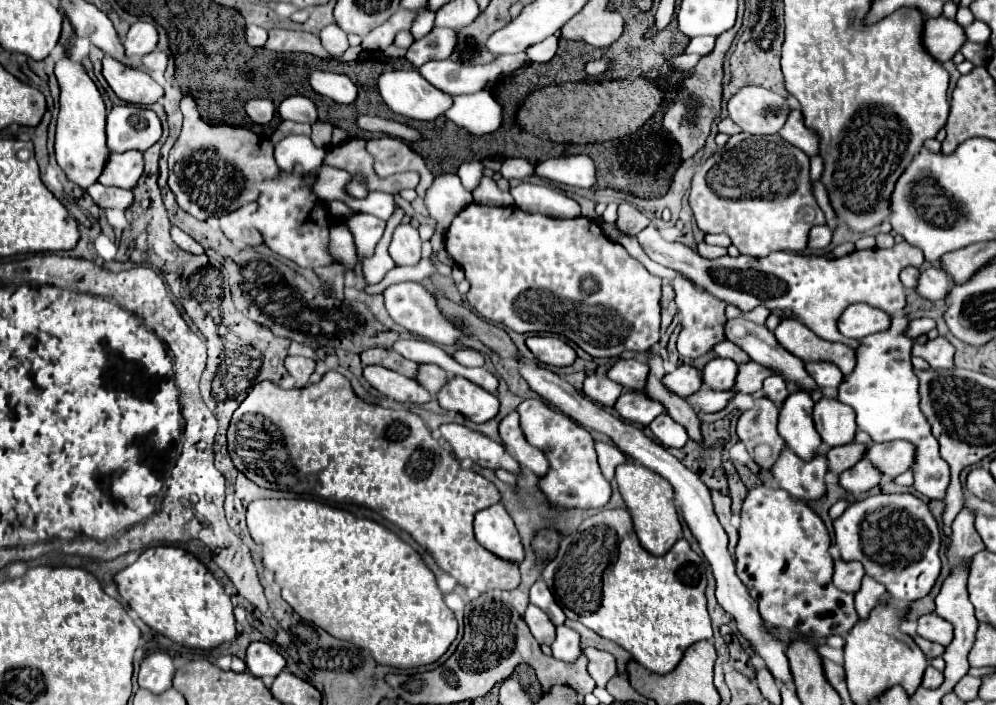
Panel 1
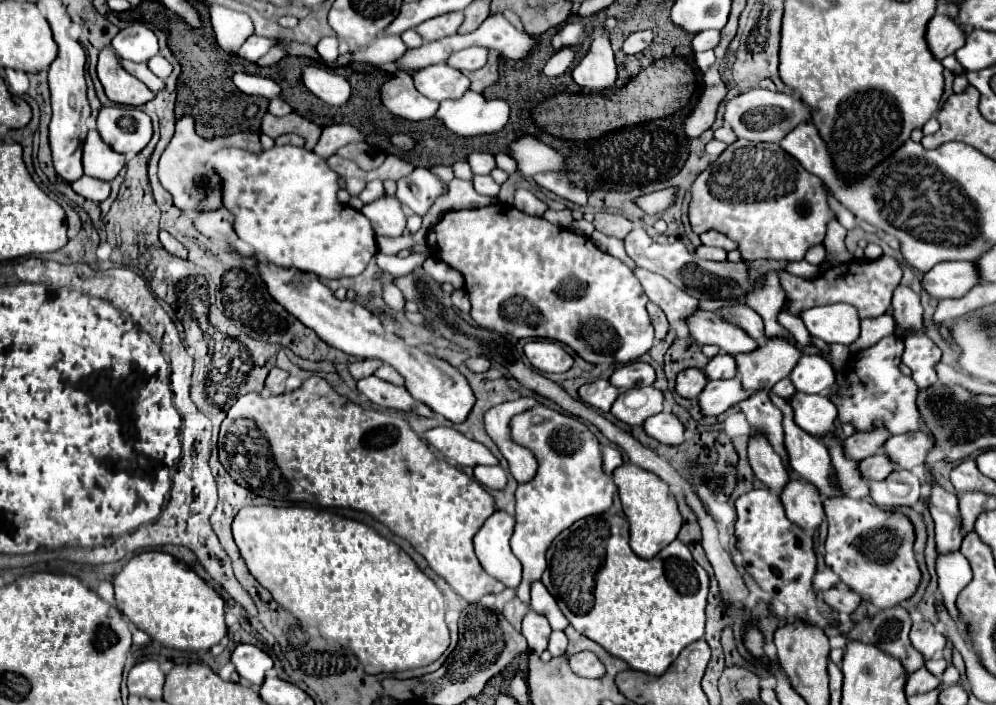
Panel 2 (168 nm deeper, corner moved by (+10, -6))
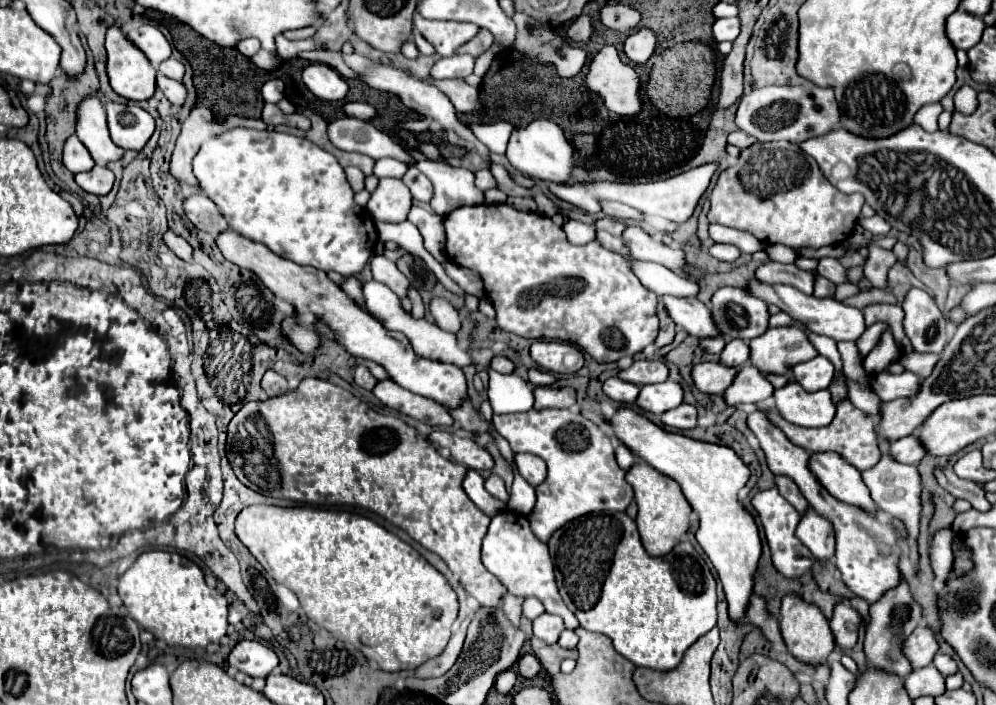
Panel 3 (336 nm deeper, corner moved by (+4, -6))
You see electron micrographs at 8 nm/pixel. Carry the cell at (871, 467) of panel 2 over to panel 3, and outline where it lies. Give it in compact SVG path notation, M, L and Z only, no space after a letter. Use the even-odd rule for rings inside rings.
M906 436L906 438L896 440L890 446L890 454L894 454L894 458L898 458L898 462L914 464L926 456L926 448L922 442L918 442L916 436Z

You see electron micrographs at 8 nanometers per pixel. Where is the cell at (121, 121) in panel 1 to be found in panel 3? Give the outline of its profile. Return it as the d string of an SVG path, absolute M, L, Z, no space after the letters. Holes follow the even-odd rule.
M108 102L106 112L114 144L124 150L142 150L154 132L154 118L134 102Z

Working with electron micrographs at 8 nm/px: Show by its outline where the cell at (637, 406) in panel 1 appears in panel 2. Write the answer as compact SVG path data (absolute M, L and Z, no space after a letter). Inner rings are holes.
M652 386L640 390L622 392L612 404L612 416L622 420L628 426L642 426L648 416L662 412L664 394Z

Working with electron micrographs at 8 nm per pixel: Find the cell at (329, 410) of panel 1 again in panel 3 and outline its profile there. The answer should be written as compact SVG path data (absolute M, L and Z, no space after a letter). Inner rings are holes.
M304 378L300 386L292 392L268 398L264 402L246 402L228 426L226 446L226 454L236 476L254 492L310 506L342 504L368 508L406 530L416 542L420 542L430 552L438 554L448 564L448 568L456 576L460 576L462 586L468 590L470 596L476 598L480 606L500 606L506 588L494 574L490 574L484 568L480 560L480 546L488 530L490 518L478 506L474 506L474 502L470 502L462 488L466 466L442 458L436 452L436 448L422 436L418 436L416 428L408 426L406 422L394 416L376 414L340 386L334 386L320 378ZM244 422L264 422L266 428L256 426L254 430L244 432ZM244 434L248 434L254 442L254 446L250 446L256 448L254 464L244 464Z

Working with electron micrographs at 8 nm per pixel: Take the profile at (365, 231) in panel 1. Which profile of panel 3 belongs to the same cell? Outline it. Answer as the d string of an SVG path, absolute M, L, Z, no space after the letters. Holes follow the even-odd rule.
M232 128L214 138L208 138L200 152L194 156L194 176L200 190L220 208L228 226L254 242L266 242L270 250L290 258L302 266L314 266L318 270L334 270L342 276L358 274L376 244L376 226L370 220L366 208L354 202L354 192L346 182L344 170L338 160L306 138L282 134L274 130Z

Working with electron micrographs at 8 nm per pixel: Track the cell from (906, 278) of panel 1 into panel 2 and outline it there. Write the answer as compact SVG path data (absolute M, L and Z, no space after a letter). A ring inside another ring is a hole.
M898 286L898 288L894 290L892 310L894 310L894 320L896 320L902 328L924 330L920 296L918 296L916 292L912 292L908 286Z

